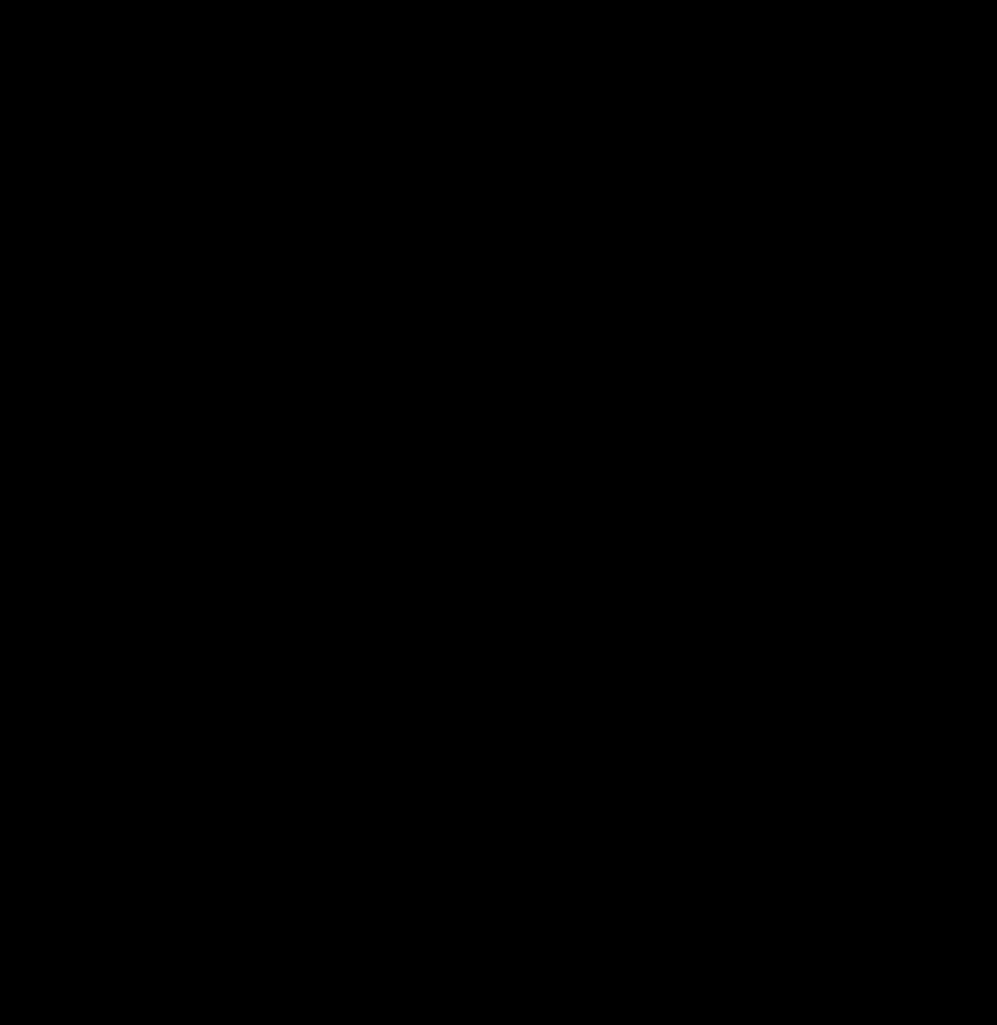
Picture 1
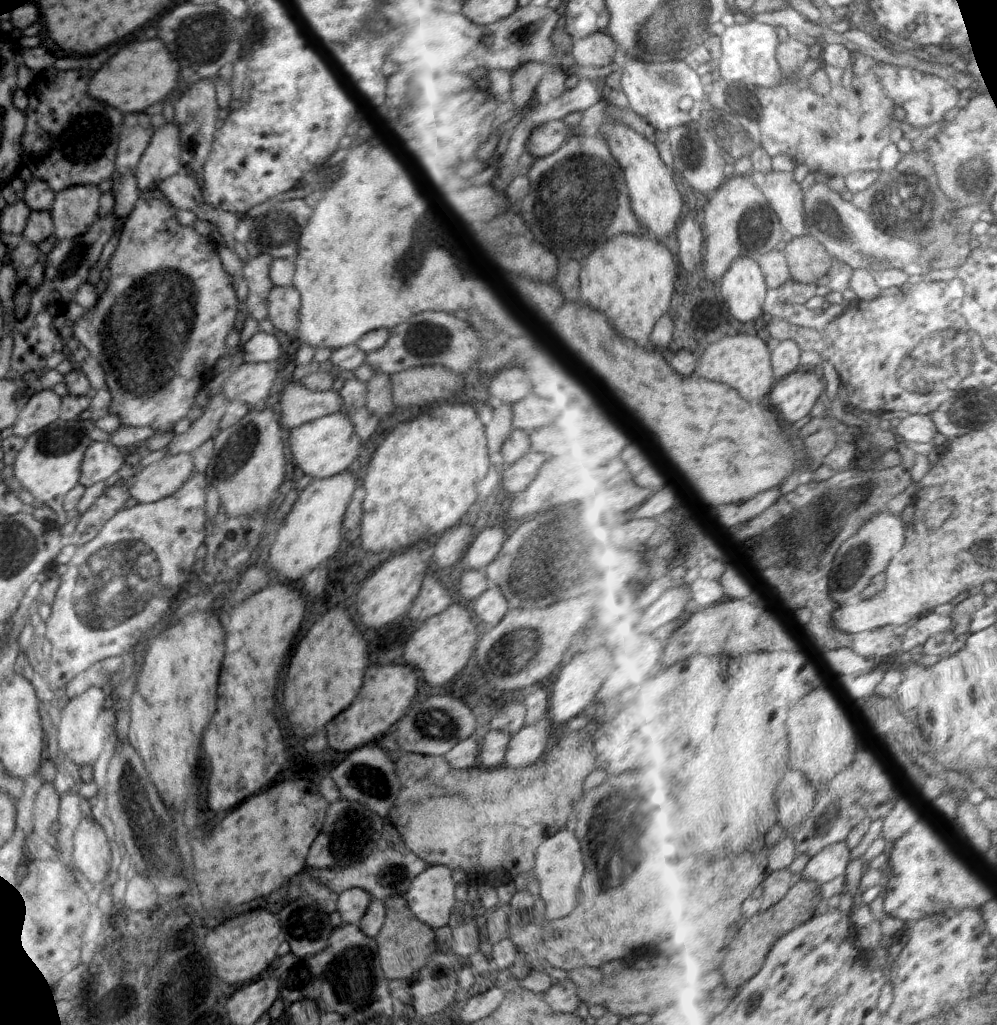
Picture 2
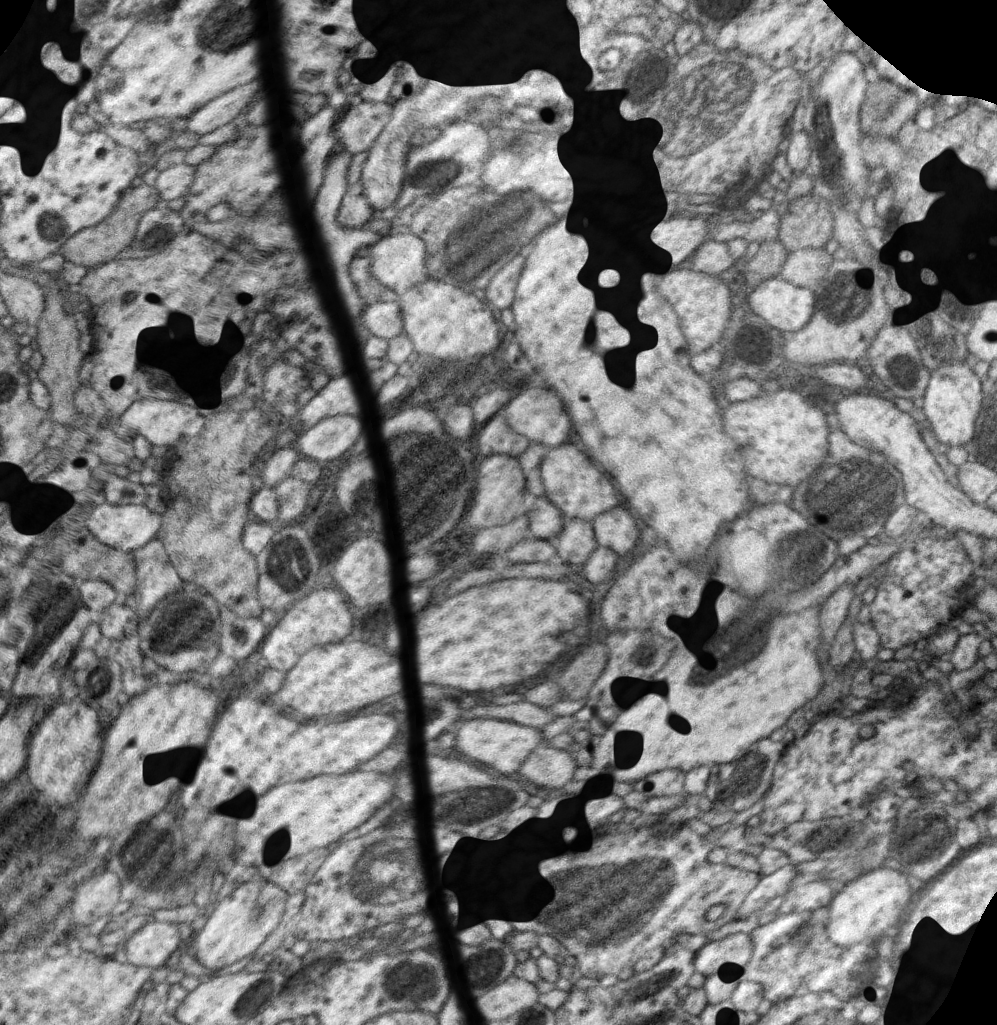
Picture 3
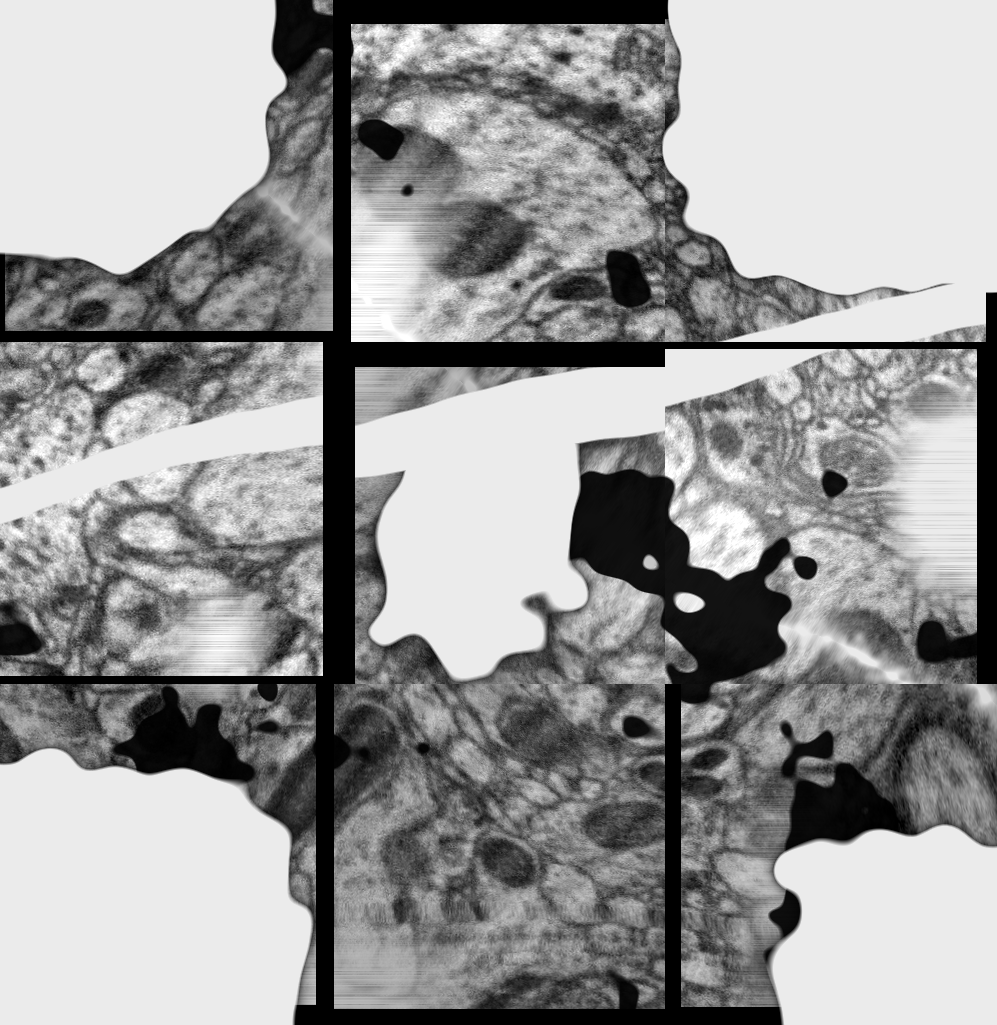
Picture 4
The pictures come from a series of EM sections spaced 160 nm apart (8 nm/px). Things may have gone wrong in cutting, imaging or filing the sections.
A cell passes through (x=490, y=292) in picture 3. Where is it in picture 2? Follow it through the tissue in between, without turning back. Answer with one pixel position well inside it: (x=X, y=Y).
(x=733, y=515)

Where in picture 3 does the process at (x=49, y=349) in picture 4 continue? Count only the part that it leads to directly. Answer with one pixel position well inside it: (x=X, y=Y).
(x=805, y=224)

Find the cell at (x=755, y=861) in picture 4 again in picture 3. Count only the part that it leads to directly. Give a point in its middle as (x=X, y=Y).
(x=124, y=527)

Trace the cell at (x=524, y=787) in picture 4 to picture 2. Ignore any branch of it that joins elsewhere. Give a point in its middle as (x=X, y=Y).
(x=527, y=745)

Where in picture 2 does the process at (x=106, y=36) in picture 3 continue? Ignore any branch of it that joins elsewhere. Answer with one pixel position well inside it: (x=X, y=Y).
(x=996, y=913)

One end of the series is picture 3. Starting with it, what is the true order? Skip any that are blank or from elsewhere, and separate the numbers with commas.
3, 2, 4

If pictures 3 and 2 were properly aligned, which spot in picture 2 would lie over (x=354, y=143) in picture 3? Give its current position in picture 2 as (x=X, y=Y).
(x=860, y=649)

